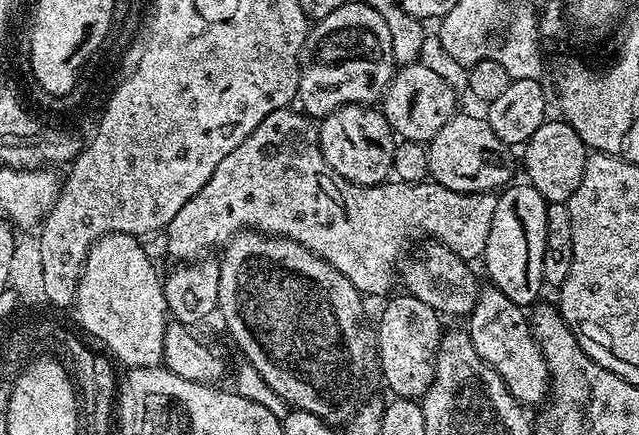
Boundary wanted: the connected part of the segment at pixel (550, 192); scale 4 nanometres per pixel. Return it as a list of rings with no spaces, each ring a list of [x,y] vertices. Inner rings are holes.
[[[548,119],[522,146],[523,169],[527,172],[526,180],[547,202],[562,201],[564,203],[577,191],[577,183],[581,183],[581,175],[585,175],[585,163],[589,150],[573,131],[573,127],[562,119]]]

